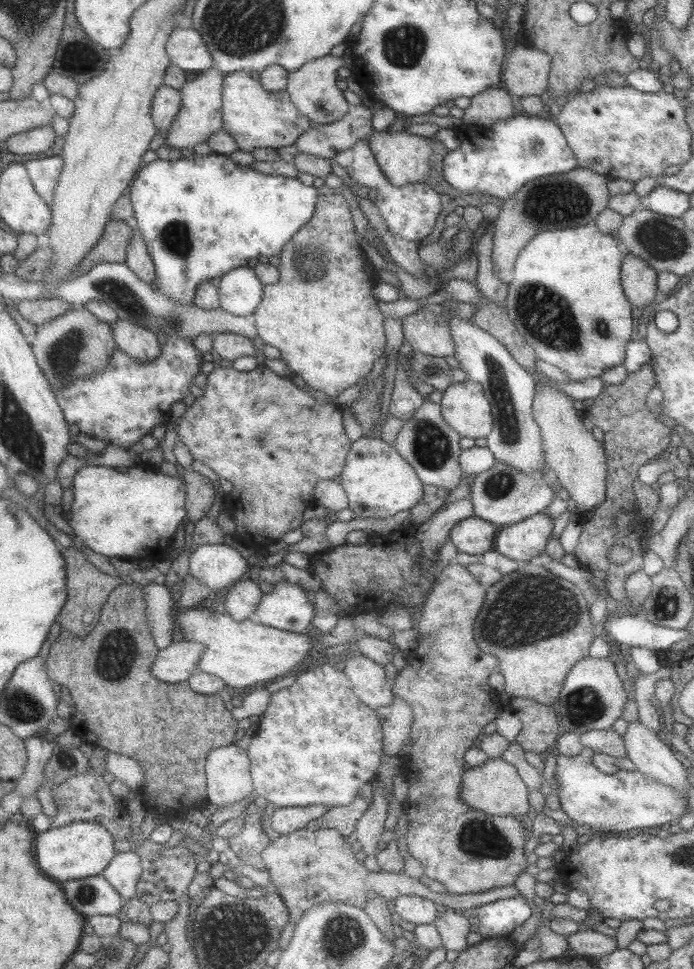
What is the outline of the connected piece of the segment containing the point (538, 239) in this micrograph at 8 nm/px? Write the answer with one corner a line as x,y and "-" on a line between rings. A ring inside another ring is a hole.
585,225
577,228
564,228
564,230
544,231
542,234
536,234
528,244
522,249
514,264
514,278
510,282
508,278
508,292
506,299
507,312
516,326
516,330
524,336
526,342
534,348
534,353
539,360
552,364
560,368
562,372
568,374
570,382
578,382
584,378
596,378
609,368
623,365
626,357
626,345
632,340
632,303
628,301
626,293
623,291
621,283
621,266
625,257
619,248
620,241
614,239
611,235
604,234
596,225

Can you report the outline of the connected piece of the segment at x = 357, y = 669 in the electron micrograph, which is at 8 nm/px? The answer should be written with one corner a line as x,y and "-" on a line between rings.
356,652
346,661
344,674
351,682
352,691
361,702
375,711
393,704
395,696
386,679
385,666

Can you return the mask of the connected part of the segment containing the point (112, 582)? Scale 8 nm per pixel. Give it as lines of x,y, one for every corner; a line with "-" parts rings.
61,547
60,552
62,552
63,558
67,563
68,601
62,606
57,623
62,630
69,631
78,637
84,637
98,625
104,603
121,584
123,578
104,574
104,572
101,572
88,562
84,557
84,553
78,552
74,547

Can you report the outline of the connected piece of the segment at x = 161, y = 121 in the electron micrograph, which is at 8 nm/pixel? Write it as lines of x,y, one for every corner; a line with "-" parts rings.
165,85
158,88
151,107
153,124
158,131
168,132
168,128
182,109
181,101
181,90
175,90

